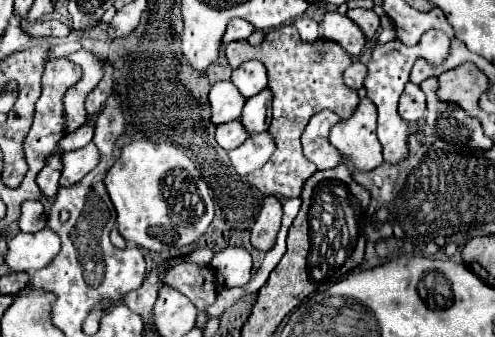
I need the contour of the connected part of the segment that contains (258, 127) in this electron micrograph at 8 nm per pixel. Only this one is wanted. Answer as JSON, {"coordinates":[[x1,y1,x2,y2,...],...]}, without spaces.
{"coordinates":[[267,87,261,93,257,93,255,97,247,99,241,121,249,133,261,133,269,127,271,101,273,101,273,95,271,95,271,89,267,89]]}

